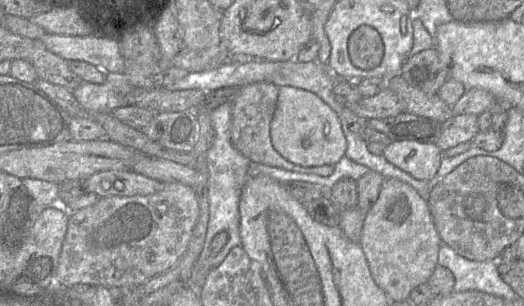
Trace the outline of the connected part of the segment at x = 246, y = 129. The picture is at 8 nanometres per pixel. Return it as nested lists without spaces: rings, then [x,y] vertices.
[[[255,82],[240,88],[232,102],[225,102],[225,103],[231,103],[232,105],[229,131],[233,147],[243,156],[248,158],[252,163],[268,165],[271,167],[278,167],[297,173],[316,174],[320,176],[331,175],[334,171],[334,165],[302,167],[285,159],[272,146],[271,137],[270,137],[270,124],[276,108],[278,94],[279,94],[279,87],[277,87],[276,85],[268,82]]]

